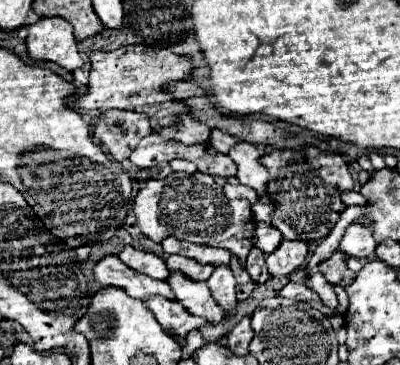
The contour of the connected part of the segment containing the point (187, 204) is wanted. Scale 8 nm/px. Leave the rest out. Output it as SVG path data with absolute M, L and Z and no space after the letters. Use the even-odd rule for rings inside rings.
M147 180L145 188L139 190L137 198L133 200L133 212L137 216L137 226L141 232L151 238L153 242L161 244L165 236L175 236L177 240L187 240L193 244L205 244L215 248L225 248L233 252L241 266L245 268L245 258L253 248L253 234L255 234L255 220L249 200L229 200L219 184L207 186L207 194L199 192L197 200L191 196L189 186L183 180ZM251 216L251 220L249 220Z

